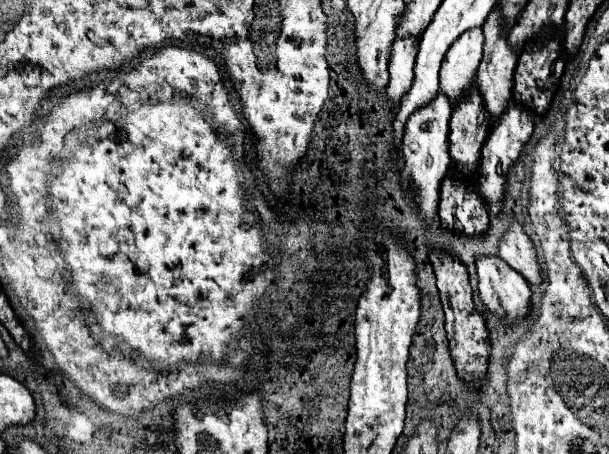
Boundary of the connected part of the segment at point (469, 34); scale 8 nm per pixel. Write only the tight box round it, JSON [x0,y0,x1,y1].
[441,28,483,102]

